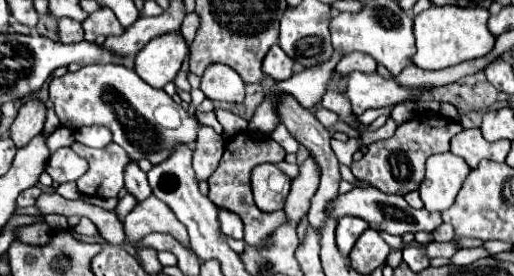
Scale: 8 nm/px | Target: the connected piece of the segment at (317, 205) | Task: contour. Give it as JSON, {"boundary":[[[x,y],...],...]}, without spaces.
{"boundary":[[[276,93],[276,111],[280,121],[286,125],[286,129],[292,133],[294,139],[298,139],[308,151],[310,155],[318,161],[320,169],[322,169],[322,181],[320,187],[316,191],[316,195],[312,197],[312,205],[308,211],[308,221],[314,225],[322,225],[322,221],[326,219],[326,201],[330,201],[330,197],[338,195],[338,181],[340,181],[340,171],[338,171],[338,159],[330,147],[330,131],[308,111],[304,109],[294,97],[290,97],[288,93]]]}

